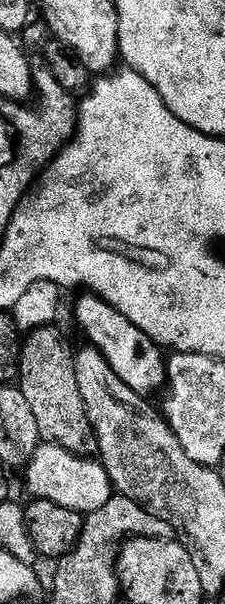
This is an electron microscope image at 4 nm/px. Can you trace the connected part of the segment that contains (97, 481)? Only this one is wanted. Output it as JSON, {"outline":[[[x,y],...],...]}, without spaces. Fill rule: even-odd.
{"outline":[[[42,443],[26,465],[24,475],[33,499],[56,502],[56,506],[68,506],[68,510],[83,514],[100,510],[100,506],[105,506],[116,495],[105,466],[97,459],[77,456],[55,444]]]}

